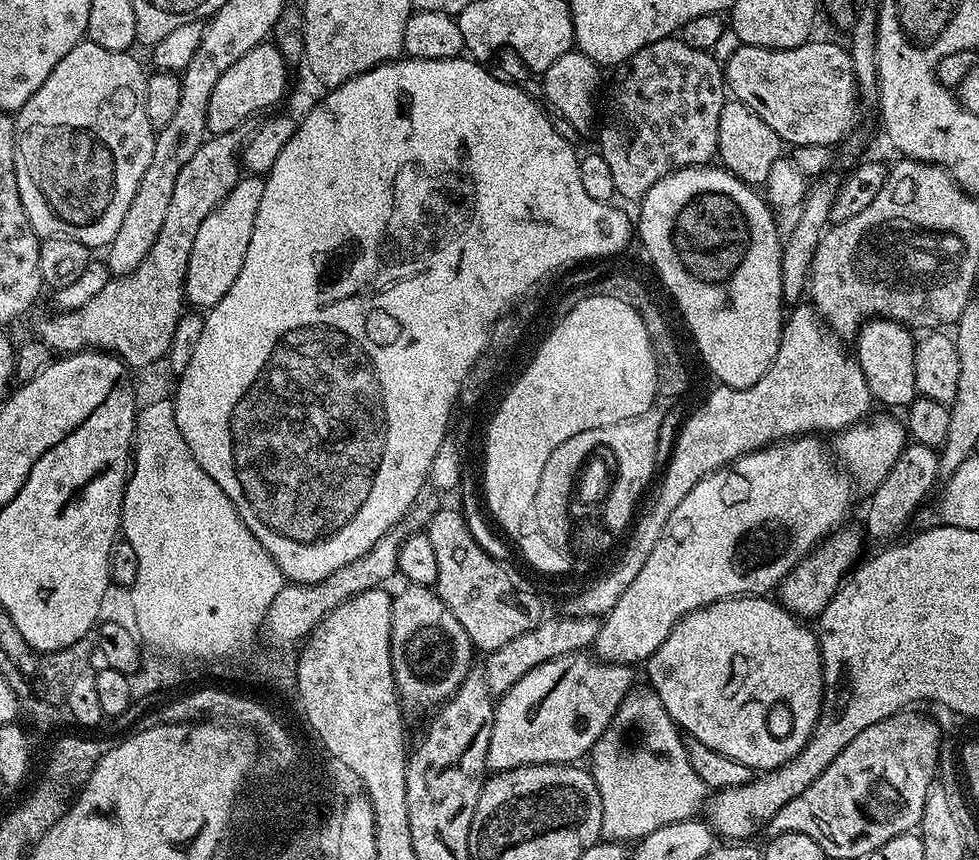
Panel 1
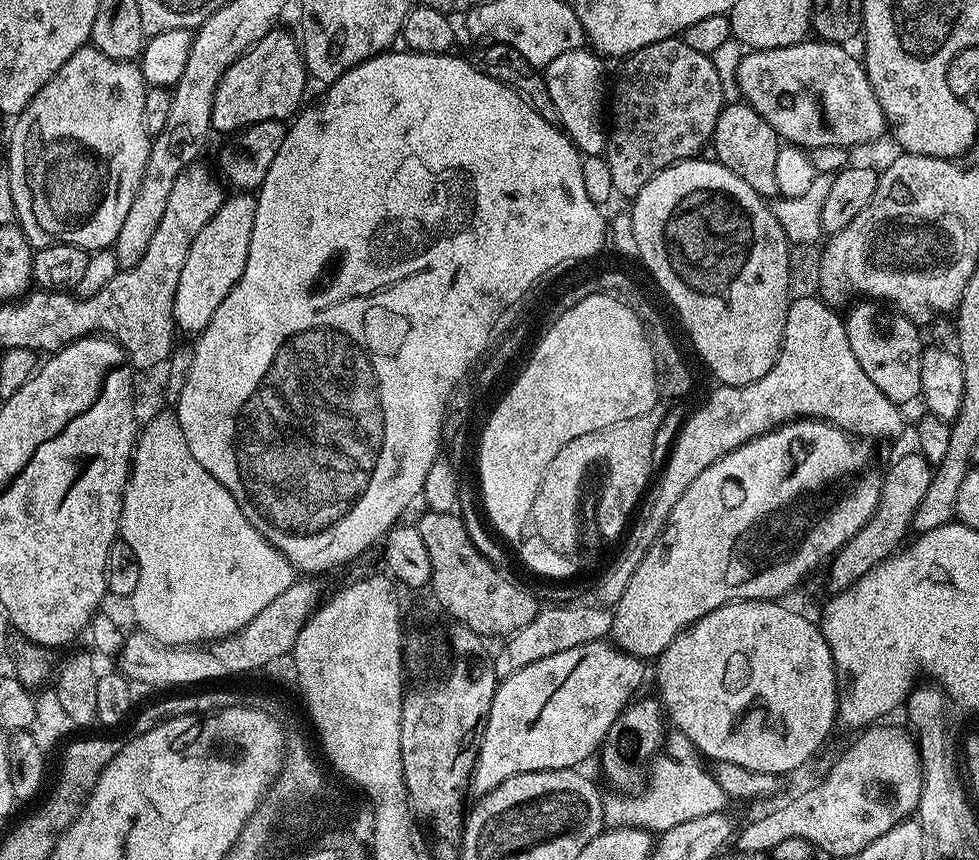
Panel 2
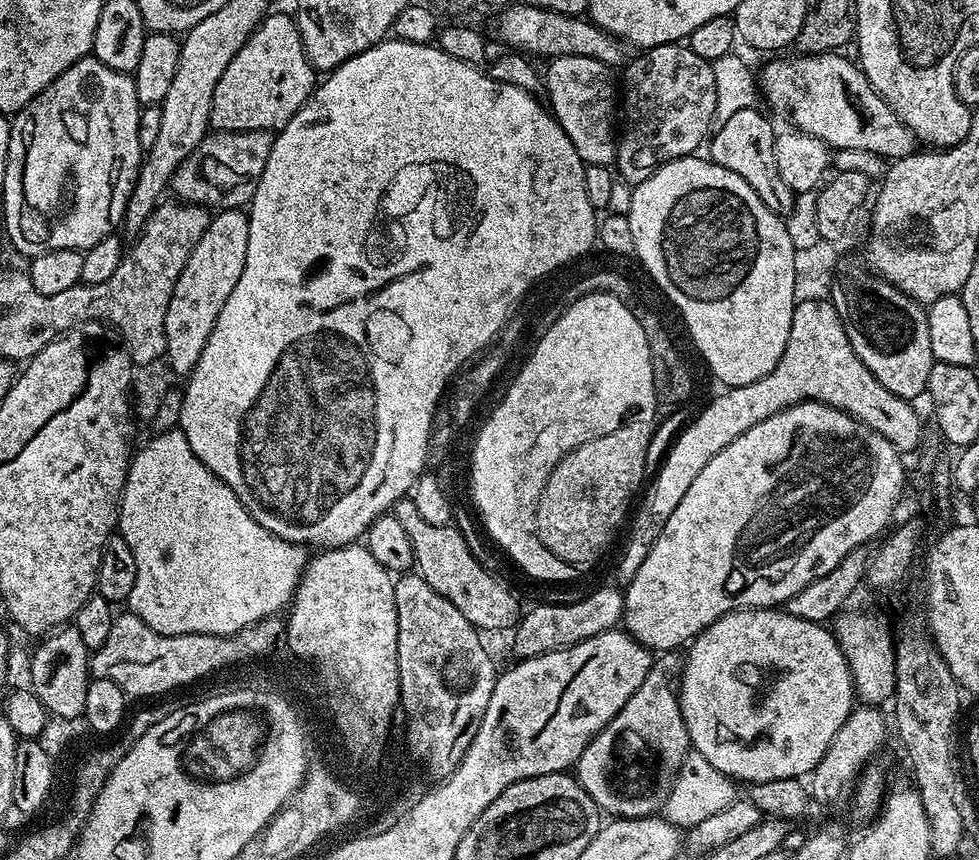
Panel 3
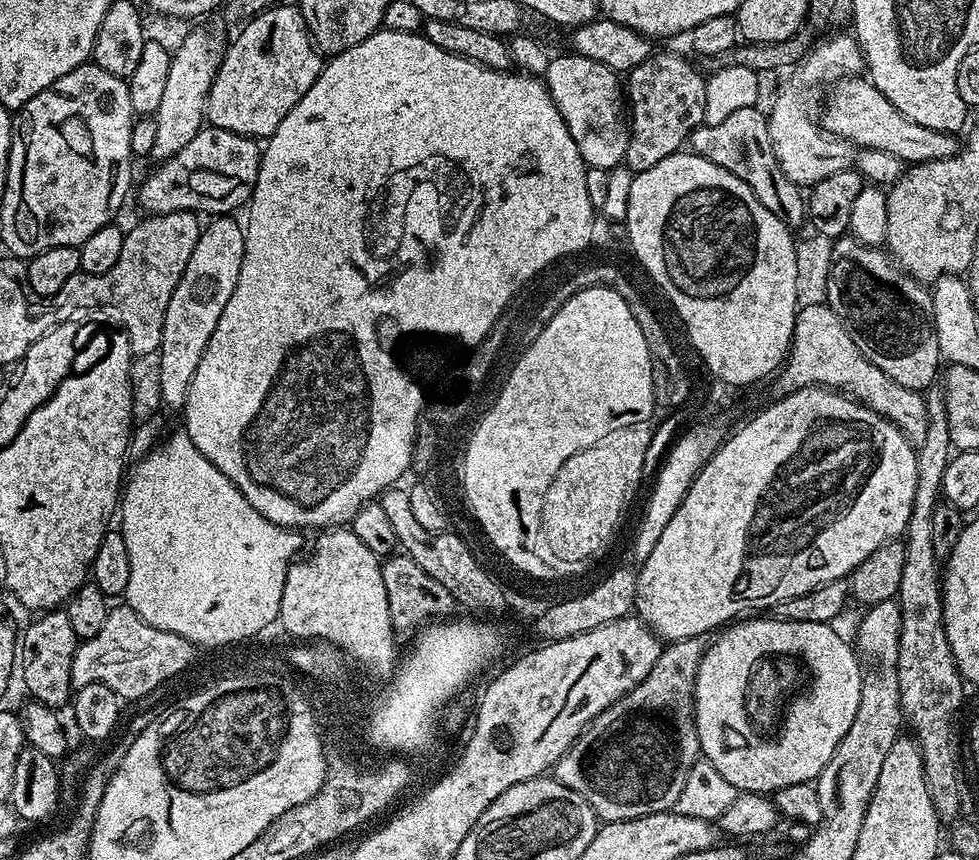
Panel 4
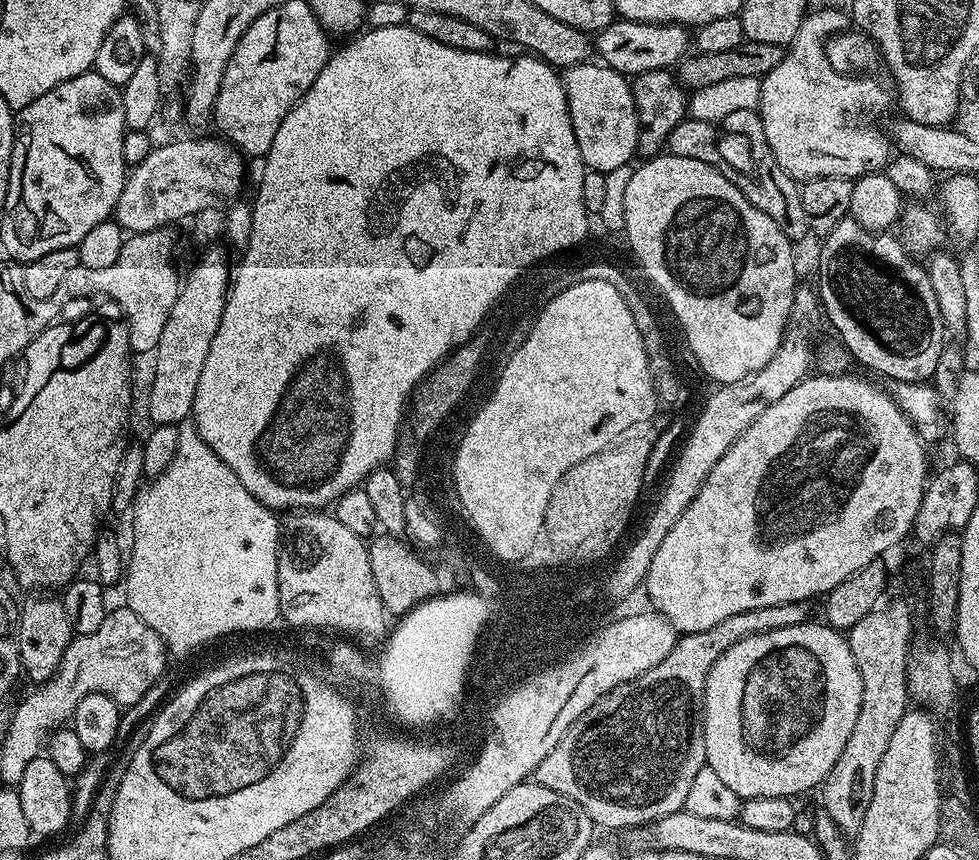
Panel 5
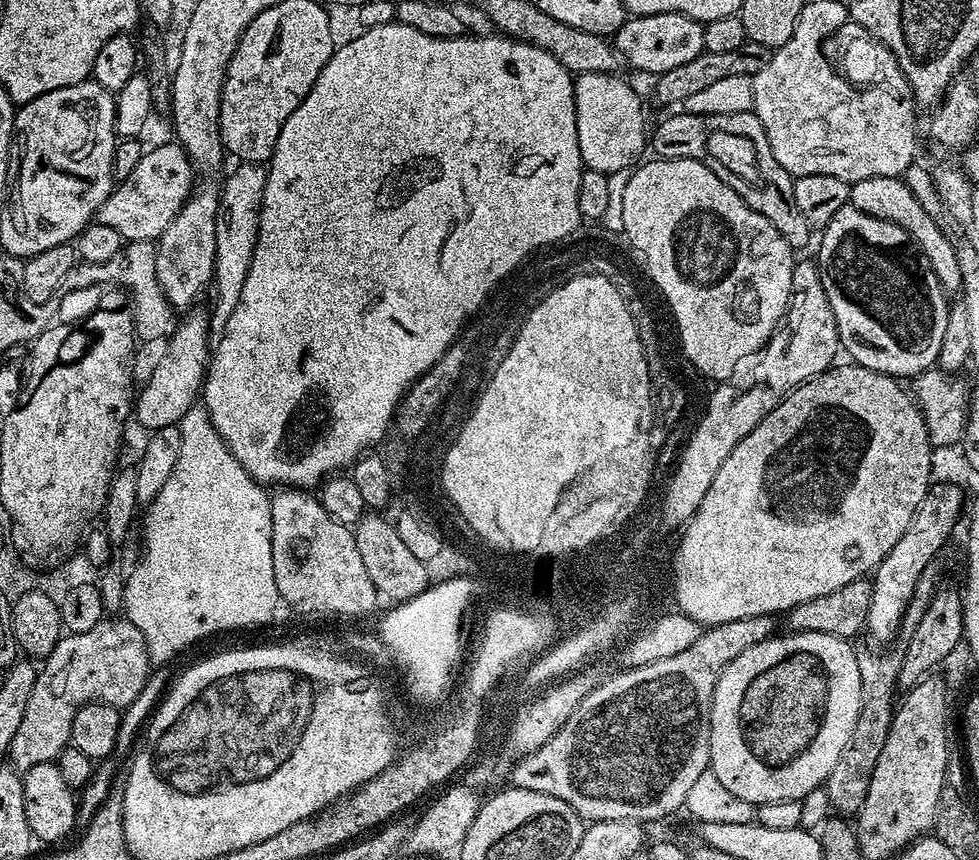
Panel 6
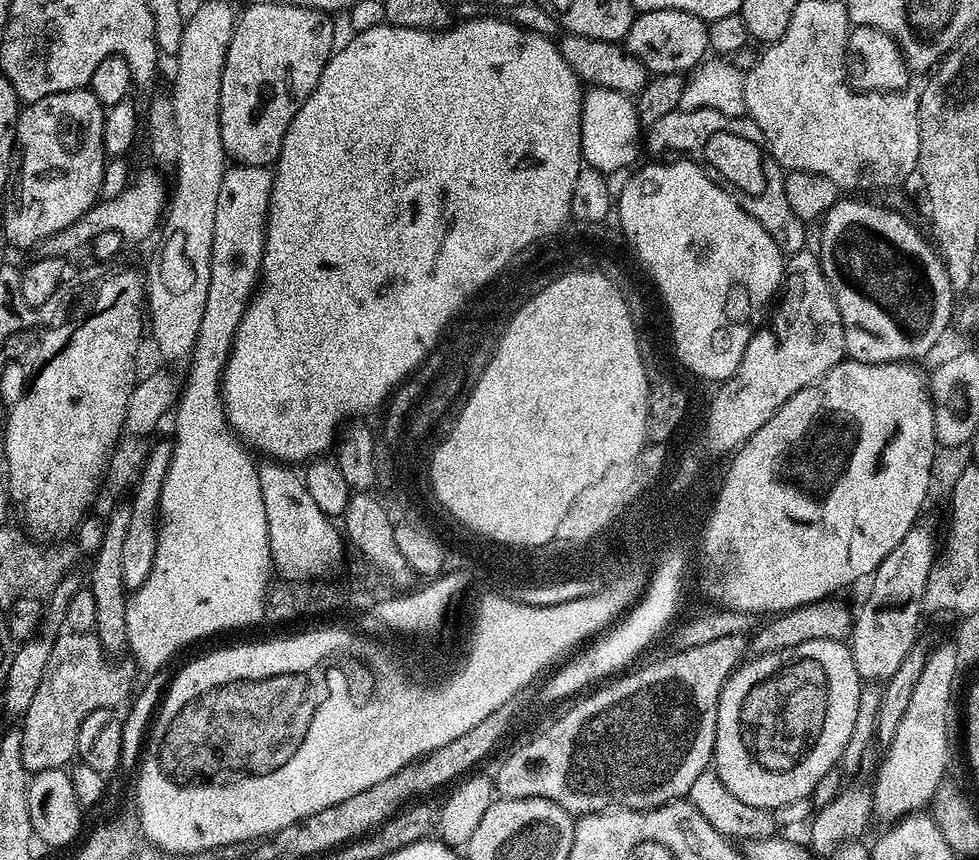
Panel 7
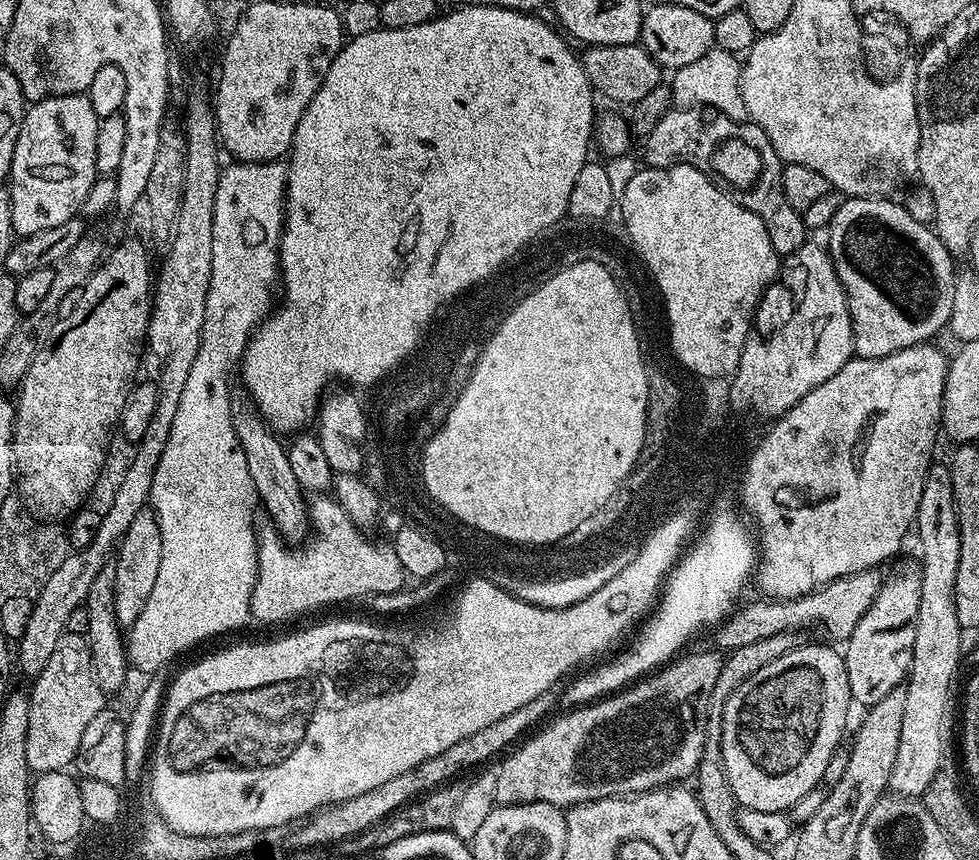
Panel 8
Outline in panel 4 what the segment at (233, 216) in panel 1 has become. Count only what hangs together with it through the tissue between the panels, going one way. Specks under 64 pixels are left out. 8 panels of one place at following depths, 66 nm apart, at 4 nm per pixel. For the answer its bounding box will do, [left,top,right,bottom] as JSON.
[158,214,244,409]

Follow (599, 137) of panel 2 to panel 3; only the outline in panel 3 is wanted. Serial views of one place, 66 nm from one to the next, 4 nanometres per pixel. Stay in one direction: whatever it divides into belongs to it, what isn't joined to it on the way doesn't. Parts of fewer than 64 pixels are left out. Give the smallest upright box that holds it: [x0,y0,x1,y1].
[545,55,618,165]

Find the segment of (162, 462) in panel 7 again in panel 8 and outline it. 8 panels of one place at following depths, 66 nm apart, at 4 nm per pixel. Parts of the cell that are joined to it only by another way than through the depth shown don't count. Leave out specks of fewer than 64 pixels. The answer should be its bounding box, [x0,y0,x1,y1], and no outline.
[114,506,162,628]

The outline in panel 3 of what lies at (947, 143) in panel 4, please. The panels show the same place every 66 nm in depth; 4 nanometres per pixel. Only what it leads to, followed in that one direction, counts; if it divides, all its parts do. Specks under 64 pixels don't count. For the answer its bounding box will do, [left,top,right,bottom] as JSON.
[758,51,918,161]

